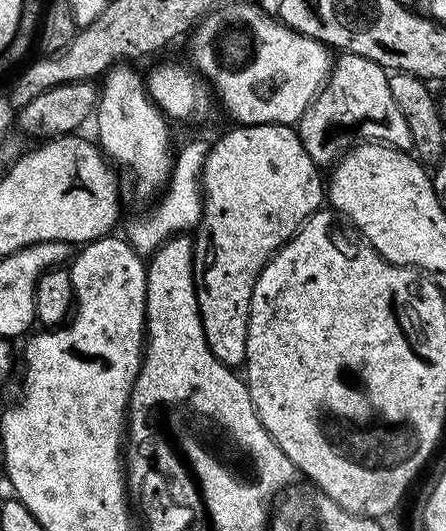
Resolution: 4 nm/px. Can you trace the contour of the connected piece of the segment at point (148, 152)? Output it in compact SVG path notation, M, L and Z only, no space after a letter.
M132 65L110 66L103 75L95 111L95 138L106 159L133 177L134 192L141 198L152 199L169 181L169 174L173 171L175 154L172 149L169 151L170 123L149 98L144 77L129 66Z

